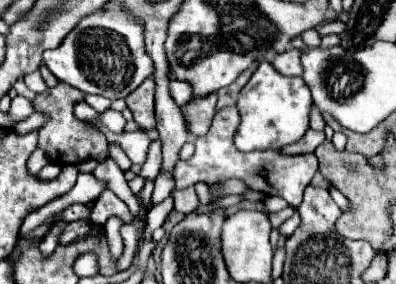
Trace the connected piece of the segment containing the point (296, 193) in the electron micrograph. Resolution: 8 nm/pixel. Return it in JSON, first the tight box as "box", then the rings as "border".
{"box":[174,107,318,207],"border":[[[226,107],[220,109],[214,115],[212,127],[208,135],[196,139],[196,151],[192,159],[178,161],[174,165],[174,181],[176,189],[194,187],[196,183],[218,183],[224,179],[240,179],[248,189],[264,193],[264,195],[276,195],[288,201],[290,207],[298,207],[302,203],[304,189],[312,181],[314,173],[318,171],[318,159],[314,153],[304,155],[282,155],[280,149],[266,149],[266,151],[250,151],[242,153],[234,147],[234,135],[240,125],[240,113],[238,107]]]}

